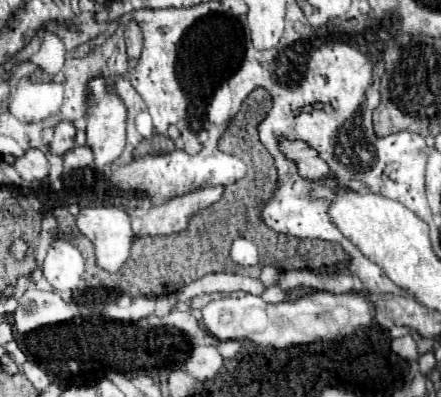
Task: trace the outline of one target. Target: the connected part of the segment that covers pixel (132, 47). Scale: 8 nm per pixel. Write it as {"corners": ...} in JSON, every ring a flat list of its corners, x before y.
{"corners":[[131,21,129,27,125,29,125,41,127,41,127,57,139,59,141,49,143,49,143,35,141,35,141,29,135,21]]}

